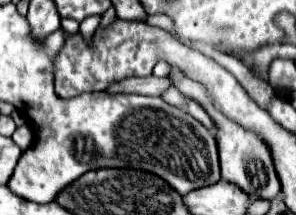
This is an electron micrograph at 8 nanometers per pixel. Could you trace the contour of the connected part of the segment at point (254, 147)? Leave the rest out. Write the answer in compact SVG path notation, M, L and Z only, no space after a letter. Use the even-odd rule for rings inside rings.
M176 67L172 69L170 75L176 79L176 87L178 87L188 99L200 103L200 105L204 107L204 111L206 111L206 113L212 117L212 121L214 121L214 129L216 129L216 135L214 135L214 137L216 137L218 155L220 155L222 179L240 185L240 189L246 191L246 193L250 195L250 199L258 199L258 197L260 197L260 199L272 199L272 197L276 197L276 193L280 191L280 179L278 179L278 175L276 175L276 169L274 169L274 163L272 163L272 153L270 153L268 145L264 143L264 139L262 139L258 133L254 133L254 131L242 127L242 125L234 123L234 121L228 119L224 113L220 113L220 111L214 107L214 103L212 103L208 91L206 91L206 87L204 87L202 83L196 83L196 81L192 81L192 79L182 77L182 71L176 69Z

